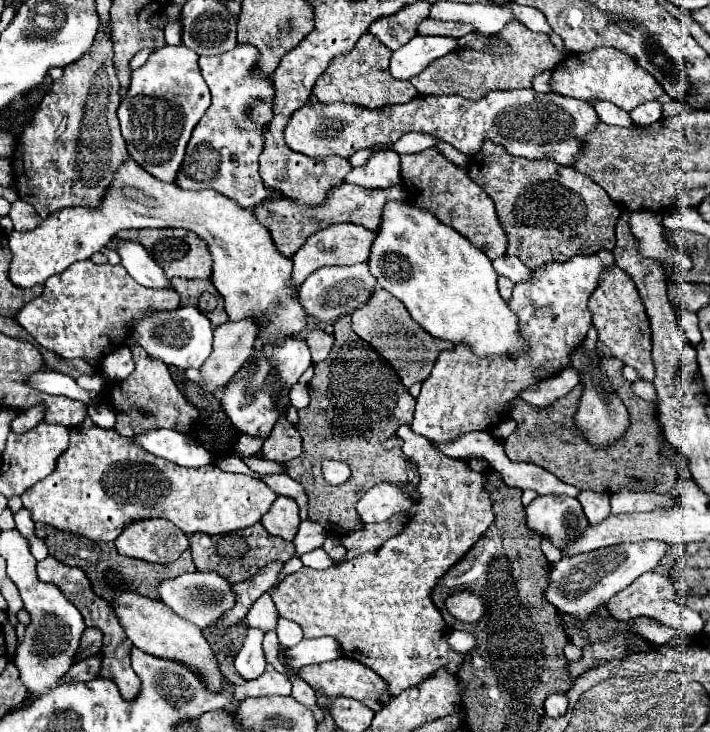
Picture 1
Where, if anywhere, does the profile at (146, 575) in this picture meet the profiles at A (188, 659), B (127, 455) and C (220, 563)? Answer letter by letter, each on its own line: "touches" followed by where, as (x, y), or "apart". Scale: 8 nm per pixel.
A: touches (135, 593)
B: touches (72, 533)
C: touches (192, 559)

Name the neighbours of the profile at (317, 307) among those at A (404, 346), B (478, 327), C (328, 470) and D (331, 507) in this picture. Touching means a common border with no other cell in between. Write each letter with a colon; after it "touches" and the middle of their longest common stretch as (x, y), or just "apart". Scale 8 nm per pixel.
A: touches (365, 302)
B: touches (372, 274)
C: apart
D: touches (339, 316)

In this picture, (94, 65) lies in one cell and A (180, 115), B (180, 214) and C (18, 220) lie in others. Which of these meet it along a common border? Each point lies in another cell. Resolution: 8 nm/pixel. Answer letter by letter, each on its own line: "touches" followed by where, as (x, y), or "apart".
A: touches (120, 127)
B: touches (90, 207)
C: touches (32, 206)

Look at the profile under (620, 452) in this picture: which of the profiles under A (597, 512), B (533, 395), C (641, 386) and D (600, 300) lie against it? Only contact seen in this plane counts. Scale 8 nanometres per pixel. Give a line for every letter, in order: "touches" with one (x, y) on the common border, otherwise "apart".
A: touches (594, 491)
B: touches (551, 402)
C: touches (641, 397)
D: touches (617, 359)

